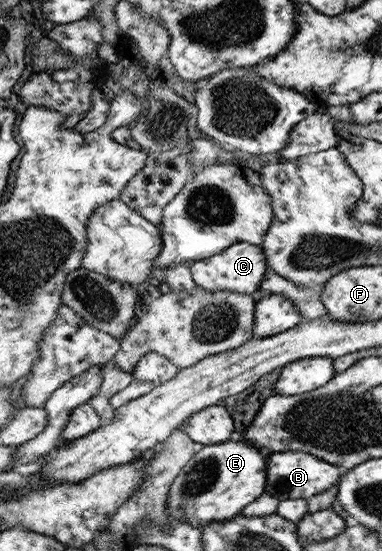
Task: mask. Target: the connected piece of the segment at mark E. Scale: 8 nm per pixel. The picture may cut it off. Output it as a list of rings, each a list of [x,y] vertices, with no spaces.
[[[238,436],[220,444],[206,445],[191,458],[177,474],[175,481],[170,485],[166,509],[168,515],[175,519],[186,519],[193,526],[201,527],[213,521],[232,520],[239,516],[245,507],[259,499],[266,491],[268,473],[268,454],[251,441],[244,441]]]

